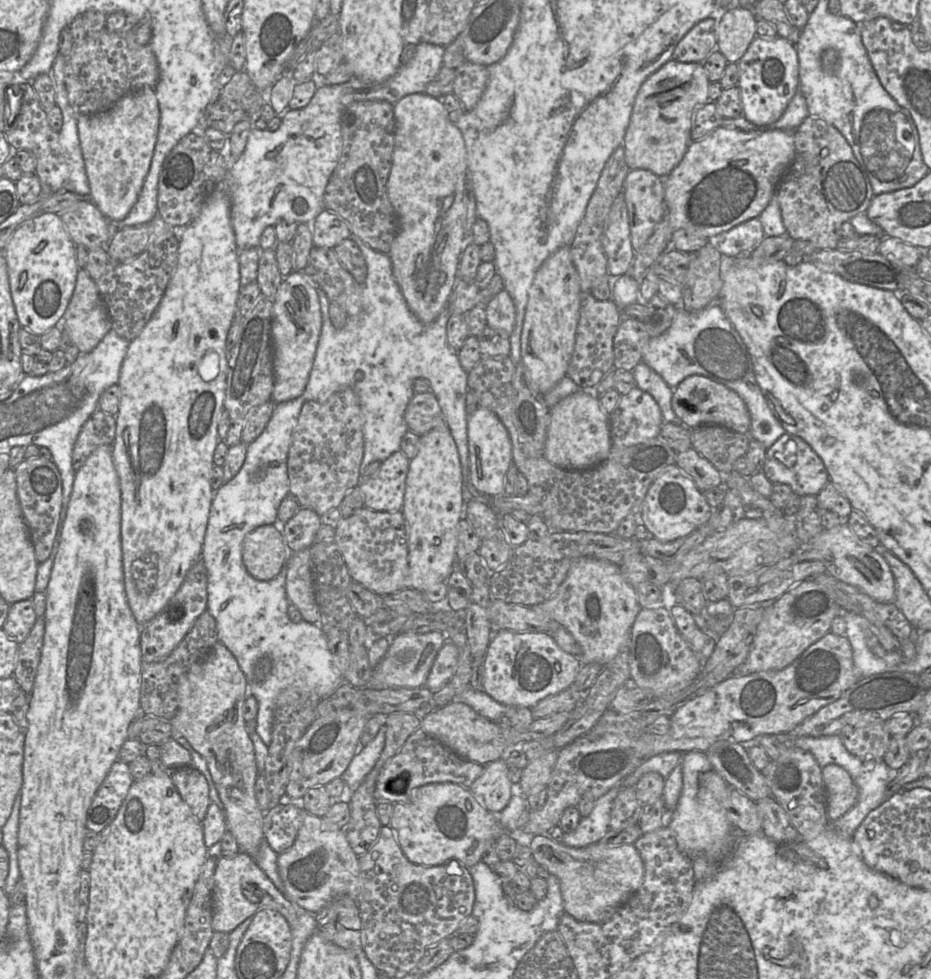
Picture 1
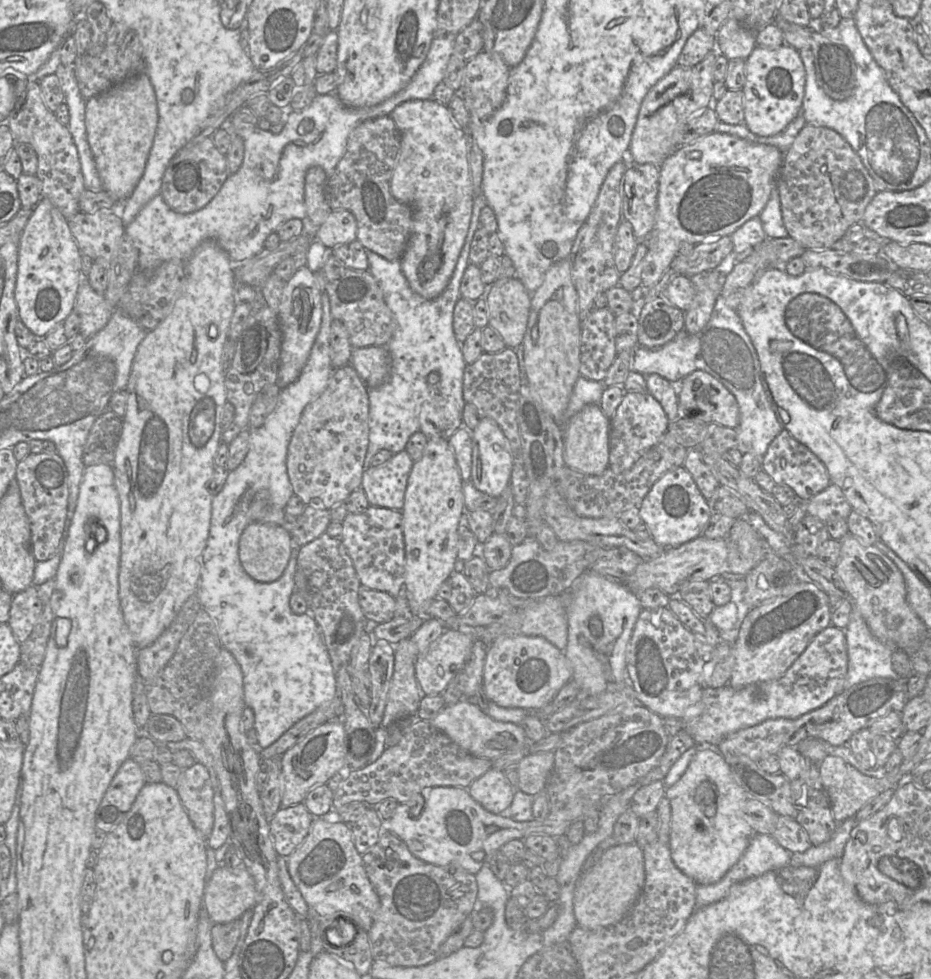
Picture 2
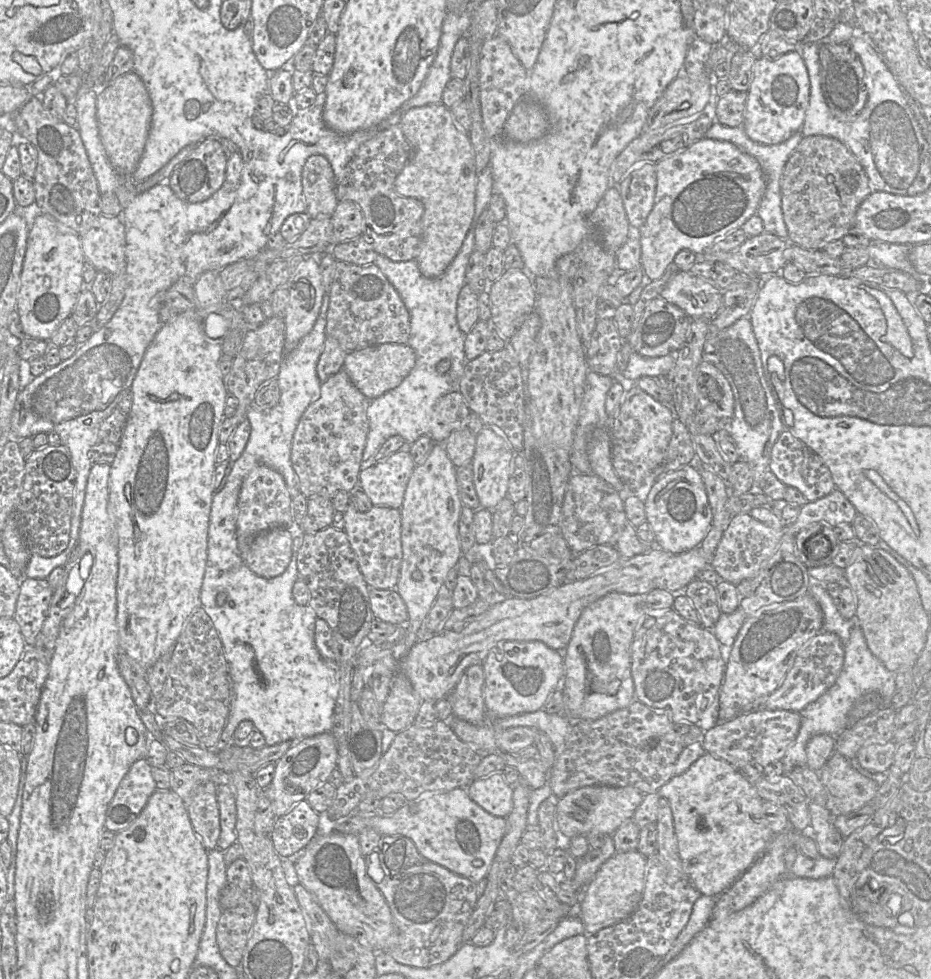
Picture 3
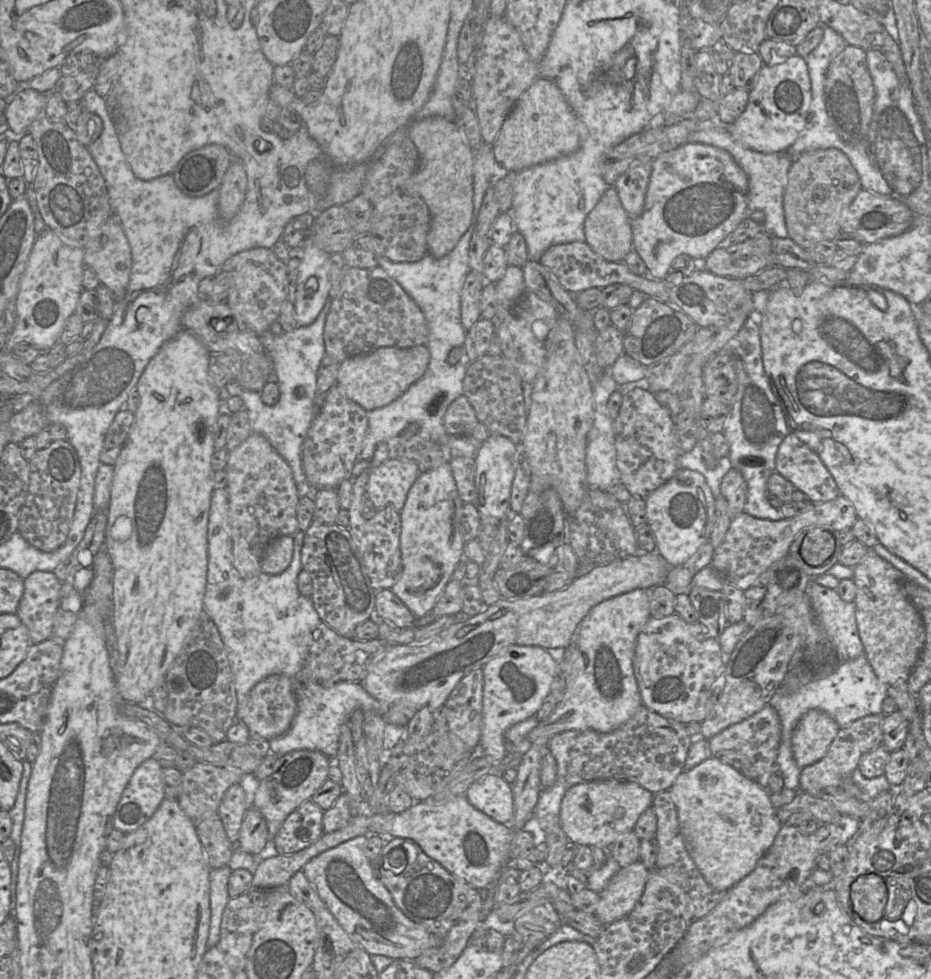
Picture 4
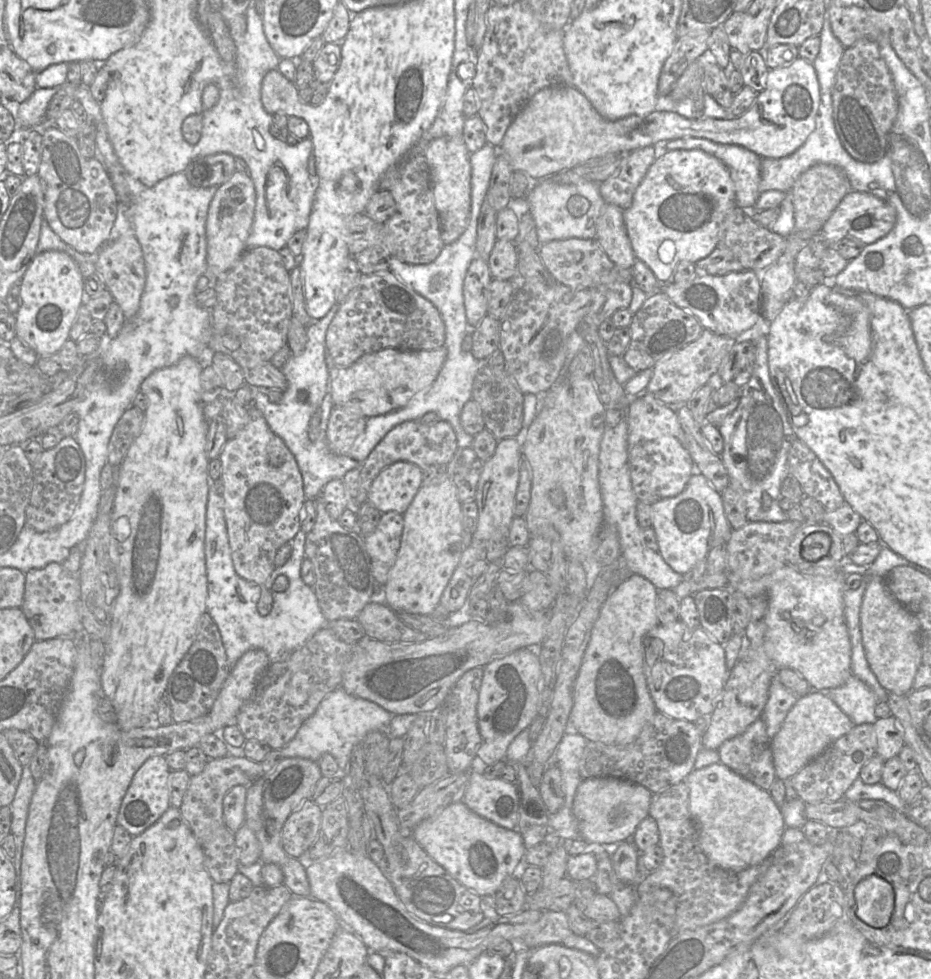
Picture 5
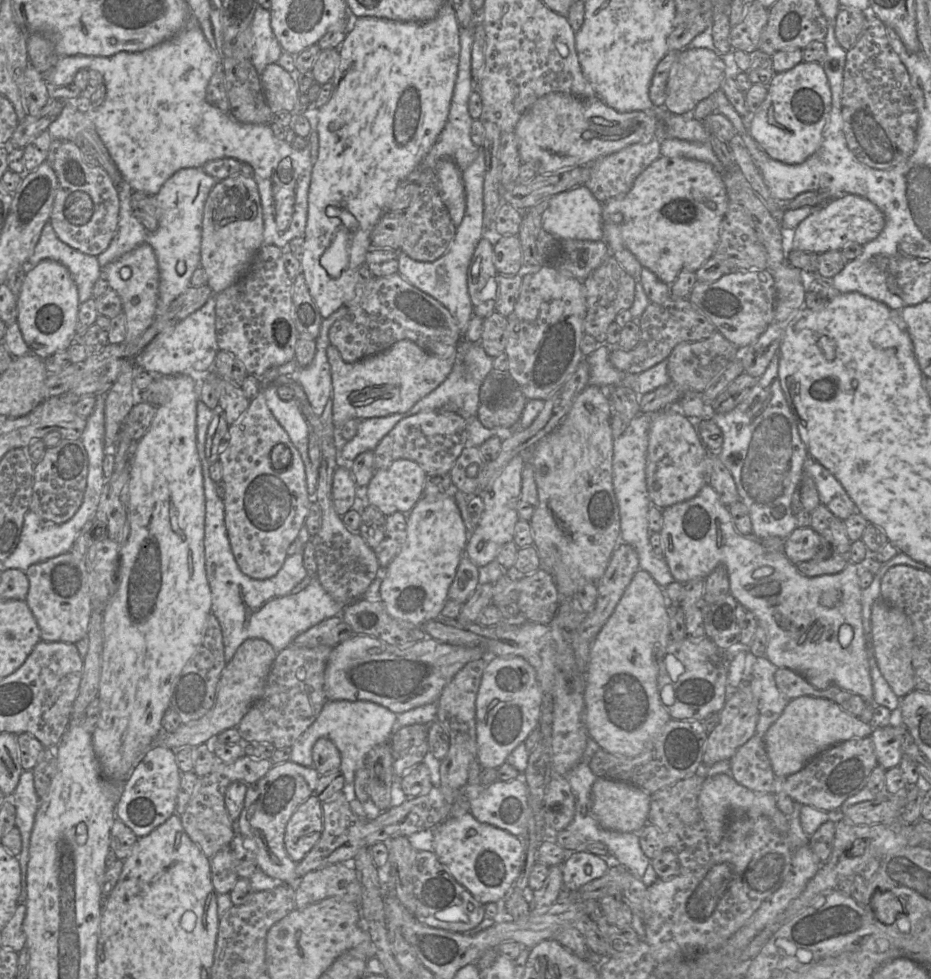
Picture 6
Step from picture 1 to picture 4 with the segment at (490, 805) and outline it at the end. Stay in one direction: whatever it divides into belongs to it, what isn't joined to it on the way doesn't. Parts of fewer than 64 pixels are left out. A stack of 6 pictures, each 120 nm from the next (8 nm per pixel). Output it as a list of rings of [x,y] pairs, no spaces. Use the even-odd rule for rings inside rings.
[[[499,775],[482,776],[468,787],[465,796],[474,808],[498,823],[513,818],[512,786]]]

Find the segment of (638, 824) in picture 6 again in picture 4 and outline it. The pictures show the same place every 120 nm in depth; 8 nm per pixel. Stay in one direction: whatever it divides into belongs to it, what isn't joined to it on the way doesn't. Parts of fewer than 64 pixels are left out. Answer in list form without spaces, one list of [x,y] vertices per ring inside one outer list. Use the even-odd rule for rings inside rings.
[[[596,780],[568,787],[560,805],[560,826],[576,845],[610,846],[621,835],[634,830],[639,816],[652,806],[653,794],[637,783]]]

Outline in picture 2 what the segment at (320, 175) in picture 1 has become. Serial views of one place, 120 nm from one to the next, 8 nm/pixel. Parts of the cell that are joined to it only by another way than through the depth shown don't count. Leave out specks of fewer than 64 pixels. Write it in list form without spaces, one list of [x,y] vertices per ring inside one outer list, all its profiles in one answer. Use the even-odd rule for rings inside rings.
[[[454,34],[435,35],[434,38],[431,41],[429,50],[428,50],[423,62],[421,63],[421,65],[419,66],[419,68],[417,69],[417,71],[415,72],[415,74],[413,75],[411,80],[406,84],[406,86],[403,89],[401,89],[399,92],[395,93],[391,97],[387,98],[386,100],[384,100],[383,102],[375,105],[375,106],[369,106],[369,107],[363,107],[363,108],[352,108],[352,107],[345,106],[343,103],[341,103],[341,101],[339,100],[339,98],[335,94],[335,92],[330,93],[330,94],[325,94],[325,95],[317,94],[317,96],[314,98],[314,100],[312,101],[312,103],[310,104],[309,107],[307,107],[303,110],[294,110],[292,113],[289,114],[287,121],[285,123],[285,126],[284,126],[283,130],[281,131],[281,133],[279,133],[279,134],[273,134],[272,132],[270,132],[270,130],[265,131],[265,130],[258,128],[257,126],[248,127],[248,128],[241,128],[241,129],[243,129],[244,132],[237,132],[236,134],[239,134],[239,136],[244,140],[243,162],[242,162],[239,170],[236,173],[230,174],[228,176],[228,178],[226,179],[226,181],[222,185],[219,192],[216,194],[216,196],[206,206],[204,206],[202,209],[200,209],[196,212],[193,212],[193,213],[180,214],[180,213],[173,211],[165,203],[161,193],[159,193],[153,199],[151,199],[140,210],[140,212],[137,214],[137,216],[134,218],[134,220],[126,226],[125,234],[127,235],[127,237],[129,237],[129,239],[131,239],[134,246],[138,249],[138,253],[139,253],[138,270],[155,269],[159,265],[161,265],[163,262],[166,262],[166,261],[171,260],[173,258],[180,258],[182,260],[188,261],[188,259],[192,256],[192,254],[196,251],[196,249],[203,242],[206,242],[206,241],[215,242],[227,254],[229,259],[234,264],[242,263],[242,262],[244,262],[248,259],[253,258],[257,254],[259,254],[263,249],[265,249],[264,248],[264,242],[265,242],[266,238],[271,233],[273,233],[273,232],[276,233],[278,228],[282,224],[284,224],[285,222],[287,222],[290,219],[296,218],[296,219],[302,220],[302,219],[306,218],[307,212],[306,212],[306,204],[305,204],[305,189],[304,189],[304,186],[305,186],[305,176],[306,176],[306,173],[307,173],[307,171],[310,167],[320,166],[325,171],[327,177],[329,178],[330,176],[333,175],[338,162],[340,161],[340,159],[343,157],[343,155],[345,153],[348,138],[349,138],[351,131],[355,127],[357,127],[360,123],[362,123],[366,120],[374,119],[374,118],[377,118],[377,117],[381,117],[381,116],[390,116],[391,113],[393,112],[393,110],[403,102],[410,101],[410,100],[428,100],[428,99],[433,98],[435,87],[439,83],[441,83],[444,79],[445,71],[446,71],[448,62],[449,62],[450,57],[451,57],[453,50],[454,50],[455,38],[456,38],[456,35],[454,35]]]

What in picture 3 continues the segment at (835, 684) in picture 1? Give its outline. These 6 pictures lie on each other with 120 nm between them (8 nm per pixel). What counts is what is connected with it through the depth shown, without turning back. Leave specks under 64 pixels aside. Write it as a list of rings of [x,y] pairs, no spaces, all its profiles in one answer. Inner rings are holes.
[[[827,631],[819,632],[800,649],[781,684],[760,708],[801,712],[833,686],[842,670],[844,655],[845,646],[838,635]]]

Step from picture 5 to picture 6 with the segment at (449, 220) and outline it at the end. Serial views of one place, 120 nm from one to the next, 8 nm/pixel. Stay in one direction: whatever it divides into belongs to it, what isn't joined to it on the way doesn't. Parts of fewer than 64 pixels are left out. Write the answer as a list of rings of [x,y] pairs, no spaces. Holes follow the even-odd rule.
[[[442,158],[435,166],[442,198],[456,227],[462,222],[466,211],[465,187],[462,171],[450,158]]]

